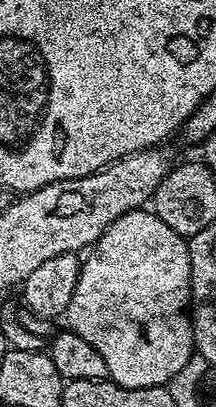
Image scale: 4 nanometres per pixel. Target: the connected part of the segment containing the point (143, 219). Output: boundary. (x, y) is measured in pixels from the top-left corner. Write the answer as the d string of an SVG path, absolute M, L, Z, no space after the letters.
M145 208L134 209L120 219L116 219L116 223L112 223L106 228L102 238L89 250L88 256L90 258L85 258L82 261L82 273L78 276L76 291L70 300L70 308L64 314L65 320L70 320L69 328L76 335L80 335L80 339L92 343L92 347L96 347L96 351L100 351L104 363L108 363L109 380L115 381L117 385L123 385L129 389L152 387L153 385L165 386L196 353L194 326L191 314L188 312L192 305L192 294L190 292L190 246L187 238L172 231L172 227L168 227L168 223L161 221L154 212L147 211Z

